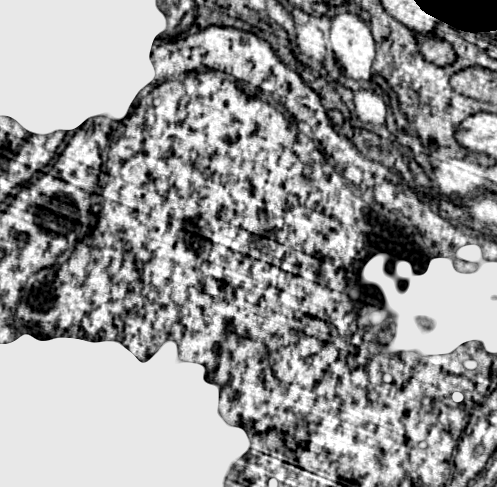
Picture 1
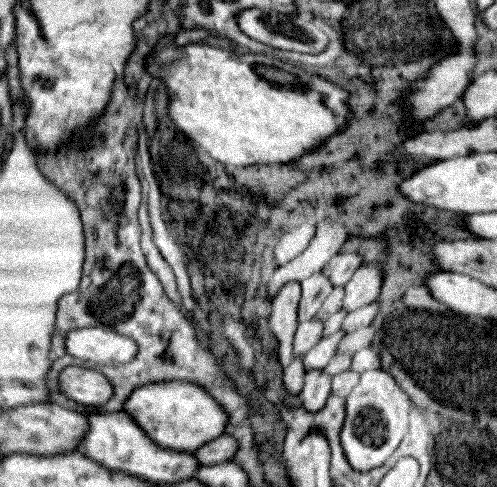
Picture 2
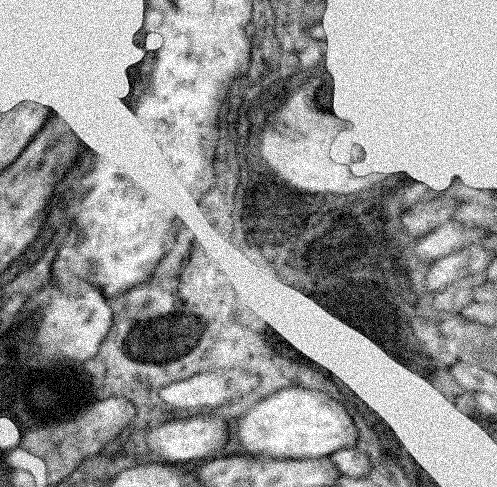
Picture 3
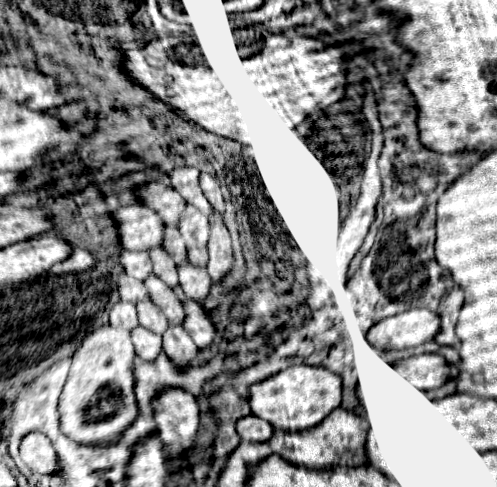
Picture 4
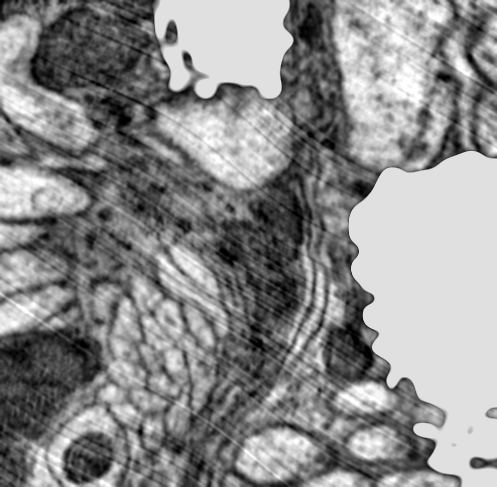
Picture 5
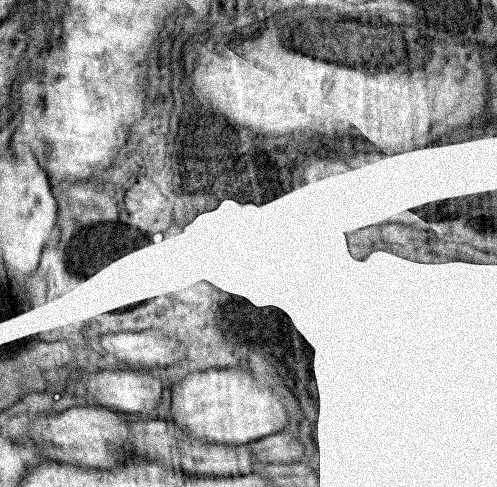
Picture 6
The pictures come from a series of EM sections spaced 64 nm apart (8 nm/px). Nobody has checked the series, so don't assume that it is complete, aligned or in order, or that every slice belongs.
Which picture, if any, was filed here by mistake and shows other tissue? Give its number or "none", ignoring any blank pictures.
1

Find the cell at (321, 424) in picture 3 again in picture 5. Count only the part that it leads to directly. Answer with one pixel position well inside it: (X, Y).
(282, 456)

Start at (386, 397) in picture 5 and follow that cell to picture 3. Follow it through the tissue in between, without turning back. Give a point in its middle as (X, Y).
(217, 387)

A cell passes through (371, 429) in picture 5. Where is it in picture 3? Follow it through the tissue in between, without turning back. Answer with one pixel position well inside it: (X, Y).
(194, 439)

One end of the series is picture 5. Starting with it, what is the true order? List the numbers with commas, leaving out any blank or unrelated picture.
5, 2, 4, 6, 3

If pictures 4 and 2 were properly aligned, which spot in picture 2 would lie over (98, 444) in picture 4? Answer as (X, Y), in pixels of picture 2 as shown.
(368, 460)

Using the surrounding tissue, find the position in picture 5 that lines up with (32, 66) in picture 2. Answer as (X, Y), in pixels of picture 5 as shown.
(430, 138)

